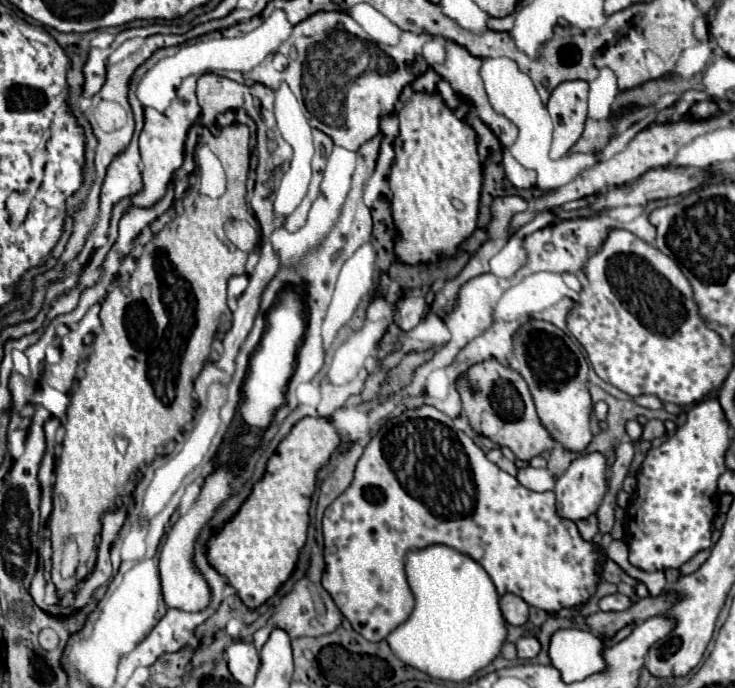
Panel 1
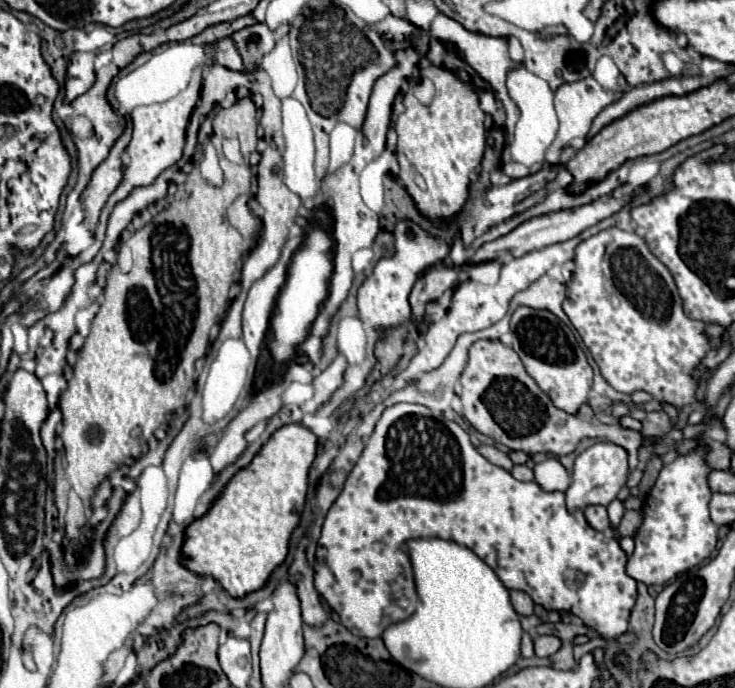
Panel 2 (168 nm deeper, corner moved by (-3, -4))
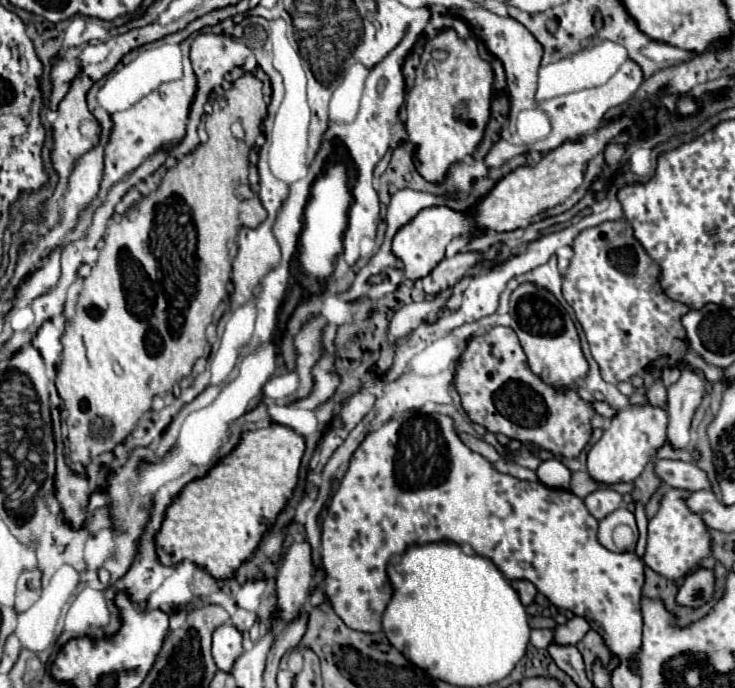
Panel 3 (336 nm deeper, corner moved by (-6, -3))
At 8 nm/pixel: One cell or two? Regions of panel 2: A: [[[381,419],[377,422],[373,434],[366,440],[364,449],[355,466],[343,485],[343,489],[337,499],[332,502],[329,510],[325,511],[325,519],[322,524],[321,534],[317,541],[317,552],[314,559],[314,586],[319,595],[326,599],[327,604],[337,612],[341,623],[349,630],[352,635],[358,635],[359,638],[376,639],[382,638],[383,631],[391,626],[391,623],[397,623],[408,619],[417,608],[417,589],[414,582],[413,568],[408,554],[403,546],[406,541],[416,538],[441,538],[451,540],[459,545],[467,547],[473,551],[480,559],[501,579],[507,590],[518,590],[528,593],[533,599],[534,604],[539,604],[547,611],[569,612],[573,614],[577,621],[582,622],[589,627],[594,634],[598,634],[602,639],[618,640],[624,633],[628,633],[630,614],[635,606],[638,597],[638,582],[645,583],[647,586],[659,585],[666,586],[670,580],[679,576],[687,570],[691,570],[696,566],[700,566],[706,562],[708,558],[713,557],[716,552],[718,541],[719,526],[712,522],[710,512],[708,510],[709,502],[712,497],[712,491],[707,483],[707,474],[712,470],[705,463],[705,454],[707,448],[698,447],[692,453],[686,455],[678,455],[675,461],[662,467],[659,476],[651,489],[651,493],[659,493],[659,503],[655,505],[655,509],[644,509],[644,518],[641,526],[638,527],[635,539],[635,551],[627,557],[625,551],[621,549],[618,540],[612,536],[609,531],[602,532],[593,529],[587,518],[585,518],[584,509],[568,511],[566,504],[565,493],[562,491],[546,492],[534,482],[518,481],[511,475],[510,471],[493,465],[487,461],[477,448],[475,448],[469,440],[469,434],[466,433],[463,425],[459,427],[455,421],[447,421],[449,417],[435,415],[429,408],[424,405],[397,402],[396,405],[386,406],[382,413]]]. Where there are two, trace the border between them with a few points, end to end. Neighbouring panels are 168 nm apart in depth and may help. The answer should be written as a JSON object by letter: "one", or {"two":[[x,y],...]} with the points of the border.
{"A":{"two":[[628,557],[625,571],[637,582]]}}

